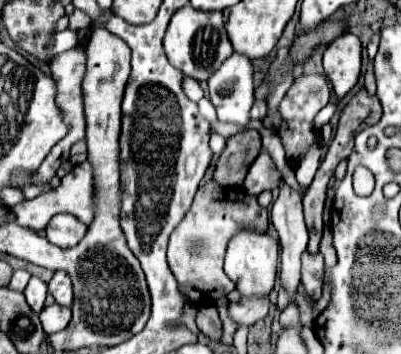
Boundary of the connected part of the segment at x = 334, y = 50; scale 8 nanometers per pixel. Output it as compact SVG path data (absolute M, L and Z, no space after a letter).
M343 32L323 52L325 76L331 80L337 98L343 98L355 84L361 72L361 42L355 34Z

